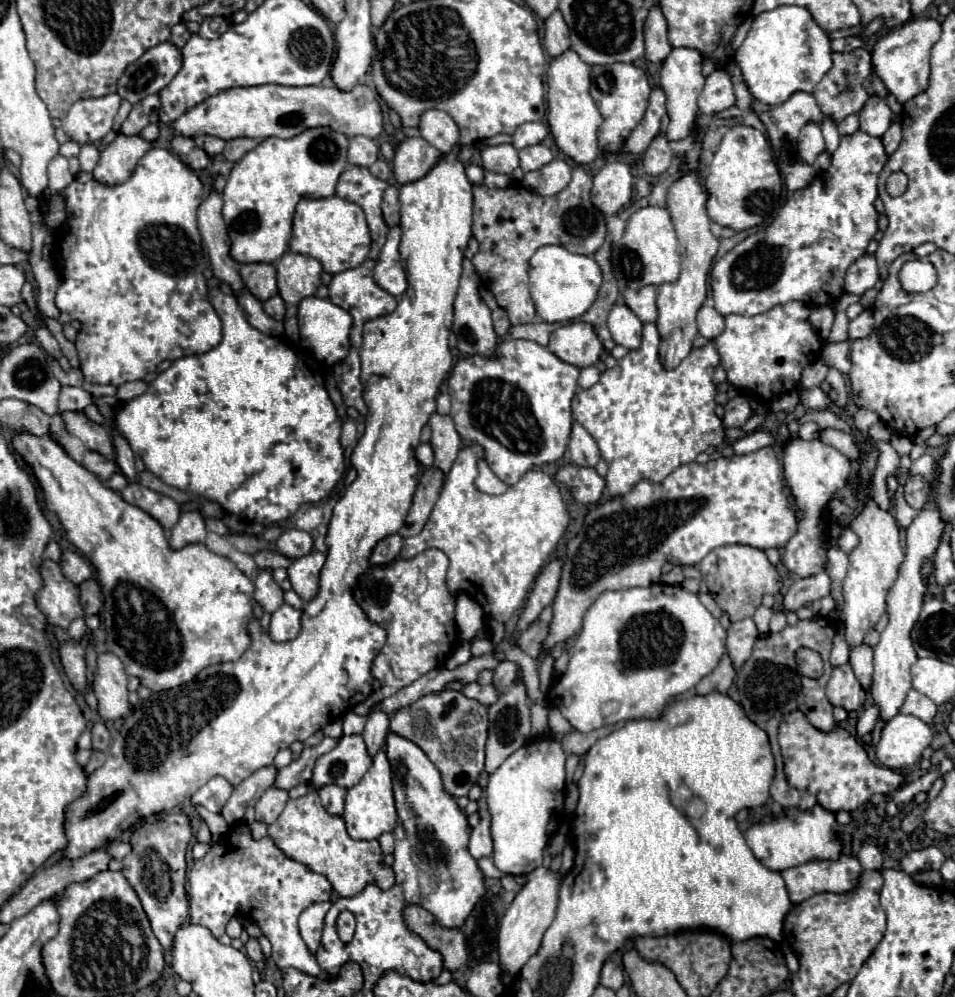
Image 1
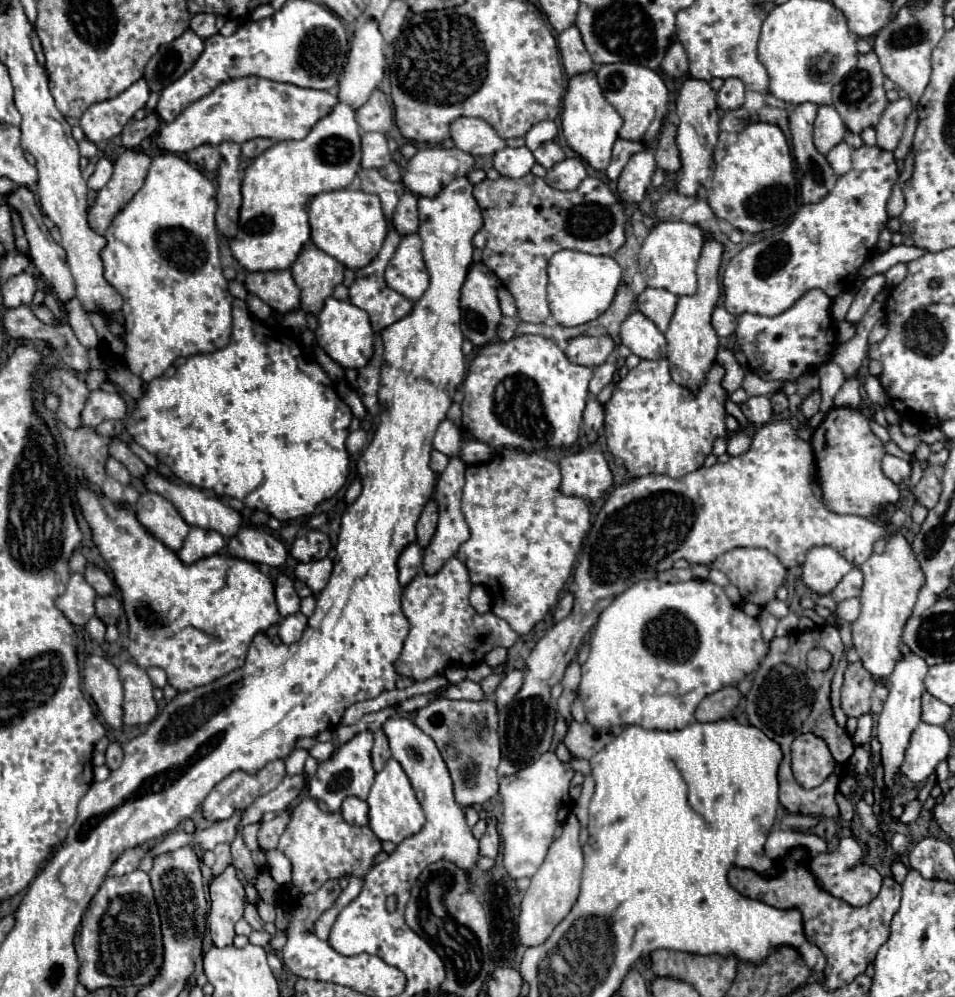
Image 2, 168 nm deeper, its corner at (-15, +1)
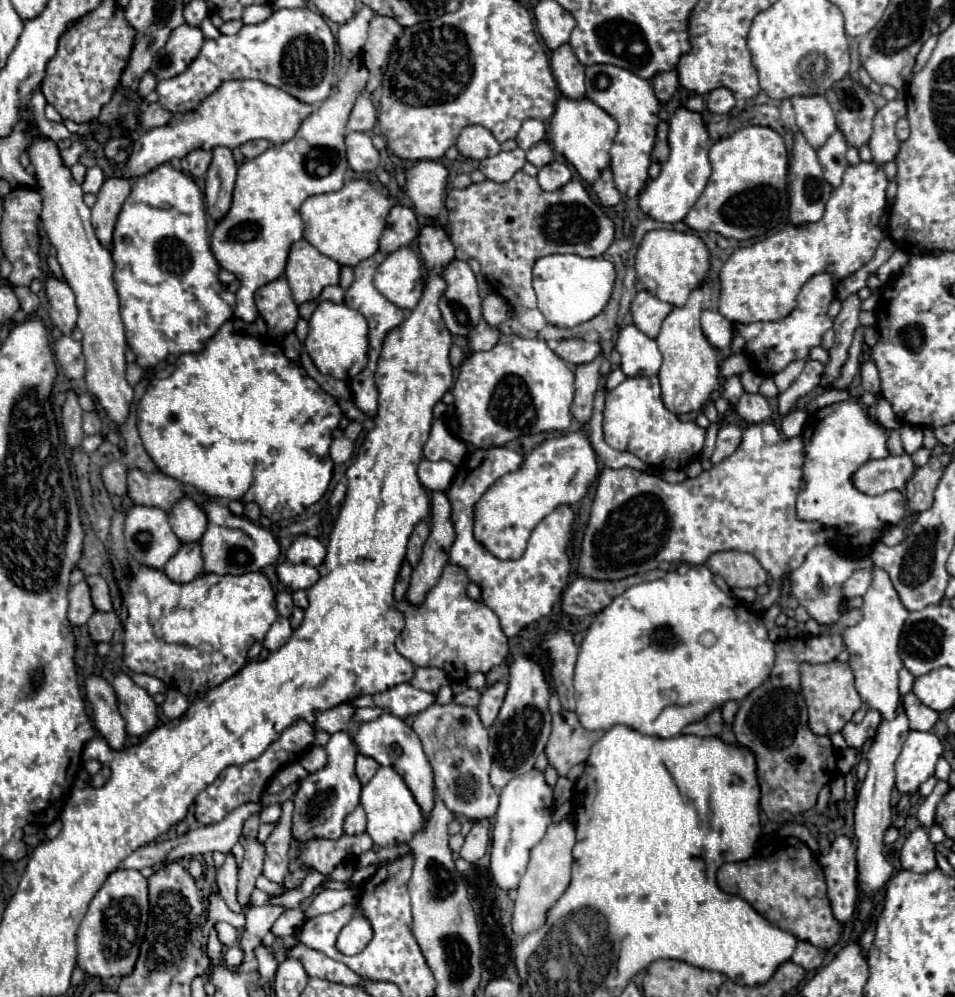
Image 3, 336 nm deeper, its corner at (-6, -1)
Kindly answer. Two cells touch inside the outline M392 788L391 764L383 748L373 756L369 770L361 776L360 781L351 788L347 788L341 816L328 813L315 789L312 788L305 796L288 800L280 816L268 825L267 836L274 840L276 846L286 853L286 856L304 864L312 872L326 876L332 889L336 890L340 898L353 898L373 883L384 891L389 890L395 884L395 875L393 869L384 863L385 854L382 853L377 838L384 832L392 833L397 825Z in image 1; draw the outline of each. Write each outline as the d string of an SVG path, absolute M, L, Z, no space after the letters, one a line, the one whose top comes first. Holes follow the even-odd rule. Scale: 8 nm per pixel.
M383 748L373 756L369 770L361 776L360 781L346 791L341 818L344 819L346 831L353 840L370 841L377 839L384 832L394 831L397 825L397 814L392 788L391 764Z
M313 788L301 798L288 800L276 821L268 825L267 836L286 856L326 876L340 898L353 898L373 883L384 891L395 884L394 871L384 863L385 854L378 840L353 840L346 831L344 819L328 813Z

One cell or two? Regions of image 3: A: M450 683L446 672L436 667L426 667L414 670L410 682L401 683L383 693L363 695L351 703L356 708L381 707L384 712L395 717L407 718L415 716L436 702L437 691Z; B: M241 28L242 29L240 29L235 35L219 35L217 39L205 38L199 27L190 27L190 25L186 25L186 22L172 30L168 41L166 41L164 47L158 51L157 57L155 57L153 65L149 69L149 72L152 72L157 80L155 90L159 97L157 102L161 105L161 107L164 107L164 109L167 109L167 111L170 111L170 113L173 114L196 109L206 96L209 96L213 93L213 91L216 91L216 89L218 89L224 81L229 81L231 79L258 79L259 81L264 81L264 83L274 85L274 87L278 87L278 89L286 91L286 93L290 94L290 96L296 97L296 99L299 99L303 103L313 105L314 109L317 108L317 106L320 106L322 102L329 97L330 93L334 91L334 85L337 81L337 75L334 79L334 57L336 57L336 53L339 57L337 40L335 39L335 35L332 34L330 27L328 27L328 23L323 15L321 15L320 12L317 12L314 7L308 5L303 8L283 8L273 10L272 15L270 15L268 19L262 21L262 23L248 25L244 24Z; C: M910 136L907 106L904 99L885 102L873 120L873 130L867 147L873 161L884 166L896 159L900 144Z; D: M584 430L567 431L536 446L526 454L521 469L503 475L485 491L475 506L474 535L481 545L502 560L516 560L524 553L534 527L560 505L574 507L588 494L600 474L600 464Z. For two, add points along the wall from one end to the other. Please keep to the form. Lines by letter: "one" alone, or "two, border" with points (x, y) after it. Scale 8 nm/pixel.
A: two, border (408, 682), (416, 688), (436, 692)
B: two, border (205, 38), (197, 55), (182, 72), (168, 79), (157, 81)
C: two, border (906, 116), (904, 115), (894, 125), (894, 134), (899, 144)
D: one

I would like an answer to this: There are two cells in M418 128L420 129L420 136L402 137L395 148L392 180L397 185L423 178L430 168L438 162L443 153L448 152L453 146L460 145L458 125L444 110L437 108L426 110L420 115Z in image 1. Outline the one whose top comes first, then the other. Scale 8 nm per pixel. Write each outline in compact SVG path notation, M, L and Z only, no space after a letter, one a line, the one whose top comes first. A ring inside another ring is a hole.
M437 108L426 110L419 118L420 137L441 153L460 145L459 128L451 116Z
M420 136L400 138L395 151L392 180L397 185L423 178L443 155Z

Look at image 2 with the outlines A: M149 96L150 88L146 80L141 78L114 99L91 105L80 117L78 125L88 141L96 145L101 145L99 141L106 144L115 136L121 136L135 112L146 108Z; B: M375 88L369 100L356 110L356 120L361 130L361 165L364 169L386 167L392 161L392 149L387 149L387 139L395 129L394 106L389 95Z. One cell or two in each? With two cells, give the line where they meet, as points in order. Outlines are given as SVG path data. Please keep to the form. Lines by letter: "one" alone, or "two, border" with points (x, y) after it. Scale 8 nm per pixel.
A: one
B: two, border (361, 132), (378, 131), (388, 135)

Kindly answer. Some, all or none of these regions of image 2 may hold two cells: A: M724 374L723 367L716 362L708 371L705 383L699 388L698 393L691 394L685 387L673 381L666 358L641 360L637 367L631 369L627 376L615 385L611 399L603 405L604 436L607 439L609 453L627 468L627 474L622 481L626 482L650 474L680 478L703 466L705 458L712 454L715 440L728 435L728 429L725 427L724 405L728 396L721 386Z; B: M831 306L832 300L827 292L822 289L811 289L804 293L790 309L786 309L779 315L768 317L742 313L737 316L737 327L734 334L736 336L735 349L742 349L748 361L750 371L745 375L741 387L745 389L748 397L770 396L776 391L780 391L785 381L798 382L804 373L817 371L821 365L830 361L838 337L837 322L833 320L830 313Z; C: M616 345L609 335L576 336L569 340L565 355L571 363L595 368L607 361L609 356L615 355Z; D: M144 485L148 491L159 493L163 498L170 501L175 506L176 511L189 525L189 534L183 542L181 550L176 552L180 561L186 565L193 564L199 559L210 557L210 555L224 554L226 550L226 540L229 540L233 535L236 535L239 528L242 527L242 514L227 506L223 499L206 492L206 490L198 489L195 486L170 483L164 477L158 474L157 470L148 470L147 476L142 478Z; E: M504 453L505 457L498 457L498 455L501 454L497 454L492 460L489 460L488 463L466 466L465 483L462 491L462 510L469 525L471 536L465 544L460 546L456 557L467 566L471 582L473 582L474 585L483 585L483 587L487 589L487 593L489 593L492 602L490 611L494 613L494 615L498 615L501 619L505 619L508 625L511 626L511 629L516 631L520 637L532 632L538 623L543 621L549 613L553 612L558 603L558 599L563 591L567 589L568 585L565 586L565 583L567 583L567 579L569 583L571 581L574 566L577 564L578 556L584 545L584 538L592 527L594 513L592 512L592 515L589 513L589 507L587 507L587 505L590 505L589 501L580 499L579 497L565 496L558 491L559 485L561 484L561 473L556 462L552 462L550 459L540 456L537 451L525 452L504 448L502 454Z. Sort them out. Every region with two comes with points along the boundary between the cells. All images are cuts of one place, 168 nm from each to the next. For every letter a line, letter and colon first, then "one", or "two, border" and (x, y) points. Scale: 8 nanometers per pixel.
A: one
B: two, border (750, 371), (752, 370), (764, 380), (777, 379), (783, 382)
C: one
D: two, border (190, 528), (192, 526), (201, 526), (217, 530), (226, 539)
E: one

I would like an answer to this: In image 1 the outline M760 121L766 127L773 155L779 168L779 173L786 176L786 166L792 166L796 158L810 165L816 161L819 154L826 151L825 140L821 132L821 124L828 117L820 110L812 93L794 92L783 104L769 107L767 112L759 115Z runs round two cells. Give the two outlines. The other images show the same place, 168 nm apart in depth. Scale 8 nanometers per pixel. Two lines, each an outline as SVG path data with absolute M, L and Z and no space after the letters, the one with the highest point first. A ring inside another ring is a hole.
M798 91L794 92L783 104L769 107L767 112L759 115L759 118L766 127L767 139L769 139L771 148L773 148L773 155L775 161L777 161L779 173L784 174L783 177L785 177L786 166L792 166L797 158L797 138L802 131L802 127L809 123L821 125L823 120L828 117L820 110L812 93Z
M809 123L802 127L802 131L797 138L797 158L810 165L824 151L826 151L826 147L821 125Z

